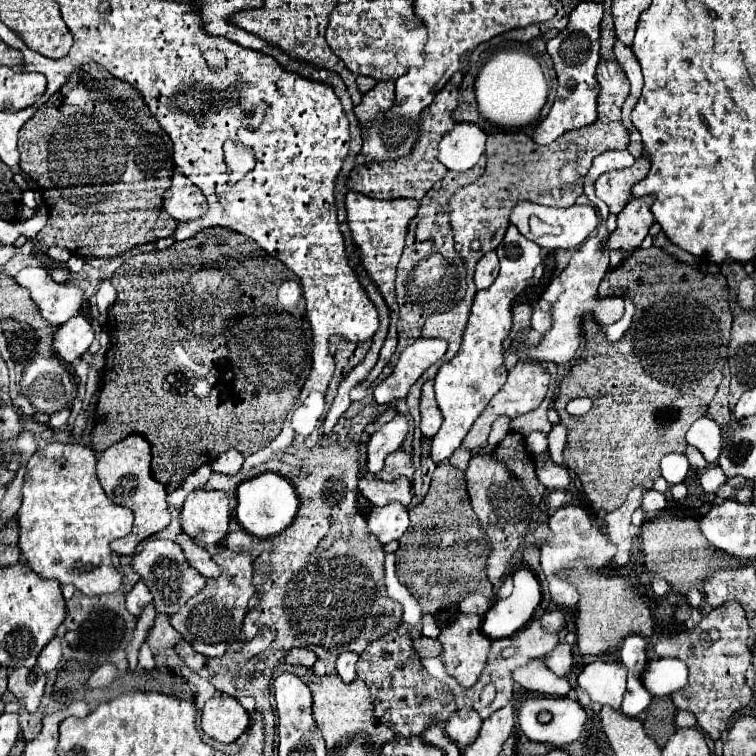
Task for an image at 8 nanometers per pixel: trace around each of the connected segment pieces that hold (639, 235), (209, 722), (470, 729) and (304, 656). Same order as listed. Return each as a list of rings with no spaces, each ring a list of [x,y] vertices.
[[[637,198],[621,210],[621,214],[617,216],[617,230],[605,244],[607,252],[619,250],[627,256],[641,246],[653,224],[653,214],[649,210],[651,202],[653,198]]]
[[[215,696],[203,706],[203,732],[223,744],[235,742],[249,724],[249,712],[231,696]]]
[[[457,710],[445,724],[445,734],[459,746],[459,750],[463,750],[475,742],[481,722],[483,720],[475,710]]]
[[[291,648],[285,654],[287,664],[301,664],[305,668],[311,668],[315,664],[315,660],[317,660],[317,656],[311,650],[305,650],[305,648]]]

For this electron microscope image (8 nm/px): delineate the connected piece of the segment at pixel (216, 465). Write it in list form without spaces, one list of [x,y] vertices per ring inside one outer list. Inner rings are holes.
[[[231,450],[231,452],[221,454],[221,456],[211,464],[211,468],[213,468],[213,472],[237,474],[237,472],[239,472],[239,468],[241,468],[241,464],[243,464],[243,456],[241,456],[239,452]]]

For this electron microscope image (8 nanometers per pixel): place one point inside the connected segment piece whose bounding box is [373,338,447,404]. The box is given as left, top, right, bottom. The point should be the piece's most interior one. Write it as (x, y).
(414, 360)

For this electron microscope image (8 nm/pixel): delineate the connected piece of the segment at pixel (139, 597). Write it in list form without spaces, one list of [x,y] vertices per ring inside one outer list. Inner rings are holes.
[[[139,580],[139,582],[133,586],[133,590],[127,594],[127,610],[129,610],[133,616],[139,616],[141,610],[143,610],[147,604],[151,604],[151,600],[153,600],[153,596],[151,596],[149,588]]]

